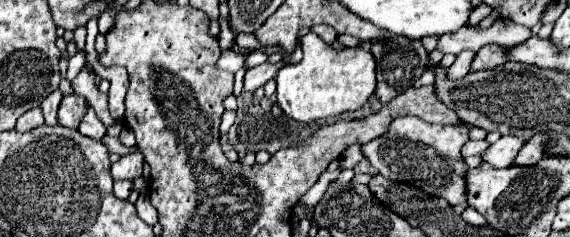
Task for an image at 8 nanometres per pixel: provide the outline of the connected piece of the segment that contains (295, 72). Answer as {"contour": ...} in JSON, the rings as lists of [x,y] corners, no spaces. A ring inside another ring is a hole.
{"contour":[[[309,32],[303,36],[301,48],[303,60],[283,66],[275,78],[277,104],[289,118],[297,122],[313,122],[343,112],[353,112],[359,110],[375,92],[375,60],[367,46],[333,50],[315,32]]]}

